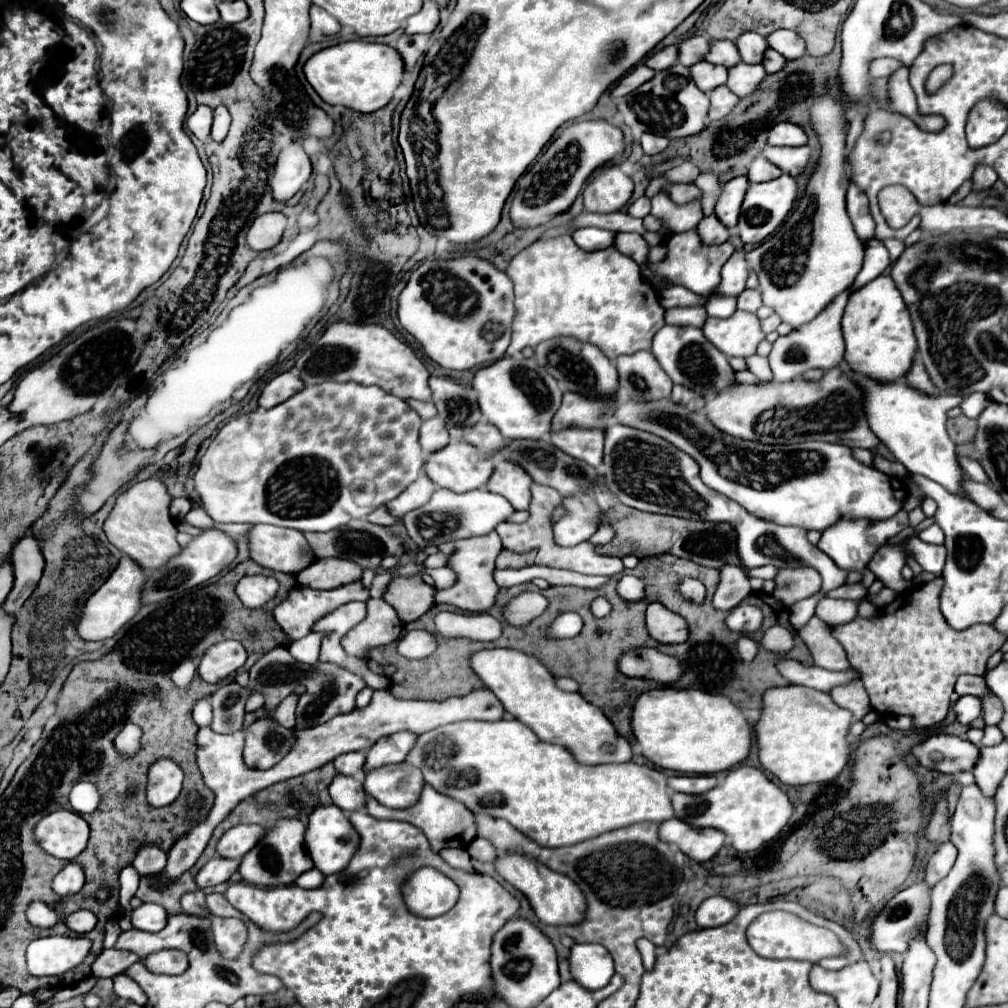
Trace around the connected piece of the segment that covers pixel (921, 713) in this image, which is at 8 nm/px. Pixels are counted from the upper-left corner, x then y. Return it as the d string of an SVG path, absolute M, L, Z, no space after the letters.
M936 577L928 583L916 585L908 589L906 593L898 595L888 607L880 609L874 617L856 617L848 623L834 625L832 635L842 643L842 647L848 653L848 661L854 665L854 669L862 675L864 687L870 695L872 709L880 715L908 715L914 719L916 729L926 729L936 723L940 723L950 709L950 695L954 693L954 683L962 673L970 675L982 675L986 671L986 661L992 653L996 653L1006 637L998 631L994 631L992 625L972 625L964 631L952 629L940 607L938 607L938 595L942 589L942 577Z

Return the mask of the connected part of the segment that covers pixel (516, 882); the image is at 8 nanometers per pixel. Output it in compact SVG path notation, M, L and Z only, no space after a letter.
M520 853L498 857L494 865L496 865L498 873L512 887L516 887L520 893L526 895L526 899L530 901L530 907L534 909L540 923L544 923L544 925L574 925L584 919L586 899L584 899L582 891L578 889L578 885L574 881L570 881L568 877L564 877L564 875L544 867L536 859L524 857Z

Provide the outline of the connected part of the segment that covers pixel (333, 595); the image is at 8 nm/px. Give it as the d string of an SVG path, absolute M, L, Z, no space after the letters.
M350 583L340 589L332 589L332 591L318 591L318 589L298 585L288 593L286 601L282 601L282 605L274 609L274 617L278 619L278 625L286 631L286 635L292 641L296 641L296 639L302 639L304 635L308 635L312 631L312 627L316 625L316 621L320 617L332 613L332 609L338 609L340 605L346 605L348 601L366 601L368 597L370 597L368 591L360 583Z

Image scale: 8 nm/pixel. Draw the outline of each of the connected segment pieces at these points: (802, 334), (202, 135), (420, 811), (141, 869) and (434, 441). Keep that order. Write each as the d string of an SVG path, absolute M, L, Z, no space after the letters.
M848 289L844 293L840 293L816 319L800 325L798 329L794 329L792 333L778 337L768 359L770 359L770 369L774 373L774 381L792 381L796 377L800 377L802 373L806 373L808 369L834 369L842 363L844 359L844 339L842 339L842 331L840 331L840 321L842 321L842 313L848 301Z
M200 105L188 119L186 127L188 131L198 137L198 139L208 139L210 137L210 125L212 125L212 109Z
M426 785L422 789L420 801L414 807L410 807L410 809L388 809L388 807L376 803L376 799L368 797L366 811L376 819L408 821L408 823L420 827L424 831L424 835L428 837L428 841L430 841L432 851L436 851L436 853L440 853L440 849L446 849L446 847L468 847L472 843L472 839L478 835L474 815L462 803L458 803L454 799L448 799L446 795L440 795L430 785Z
M144 845L138 851L132 865L138 871L138 875L144 877L144 875L160 875L160 871L164 871L166 863L168 863L168 855L162 849L158 849L156 845Z
M434 417L434 419L428 419L428 421L422 423L420 445L428 453L448 445L448 429L446 429L446 425L444 425L444 421L440 417Z

